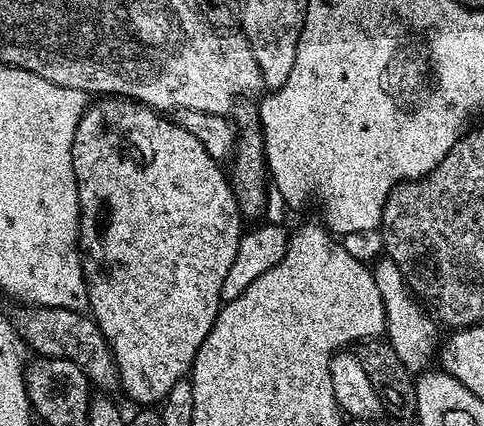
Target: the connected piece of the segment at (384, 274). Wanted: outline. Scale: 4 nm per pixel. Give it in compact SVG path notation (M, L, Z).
M383 260L379 268L374 269L375 281L379 283L381 300L387 309L387 324L385 327L386 341L391 343L391 347L401 356L405 368L411 371L412 375L418 376L428 369L437 354L437 344L435 346L435 326L437 322L430 313L427 314L424 303L417 300L404 278L402 269L397 262Z

